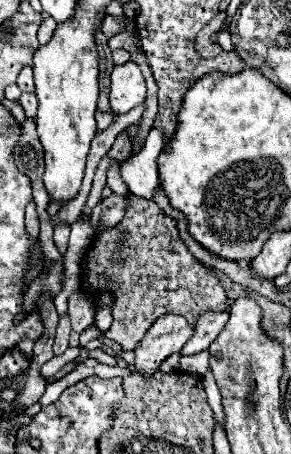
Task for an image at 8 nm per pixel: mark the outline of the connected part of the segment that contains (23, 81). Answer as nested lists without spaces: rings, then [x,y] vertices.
[[[24,68],[18,76],[18,86],[22,92],[34,92],[34,80],[32,80],[32,68]]]

